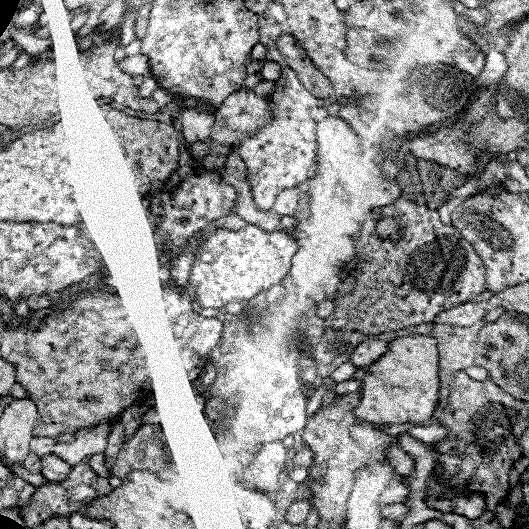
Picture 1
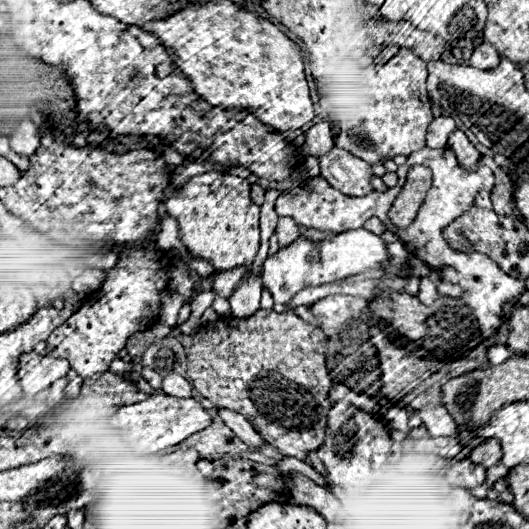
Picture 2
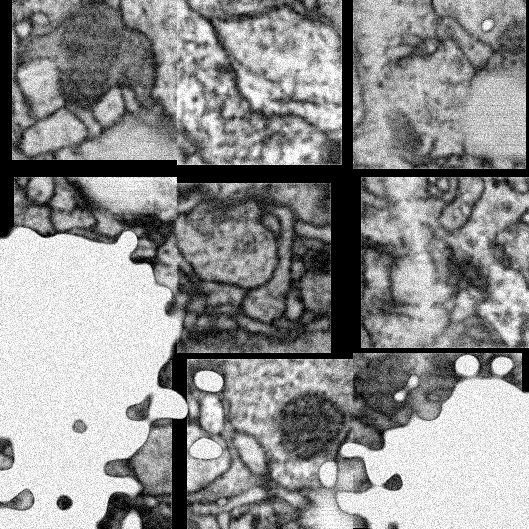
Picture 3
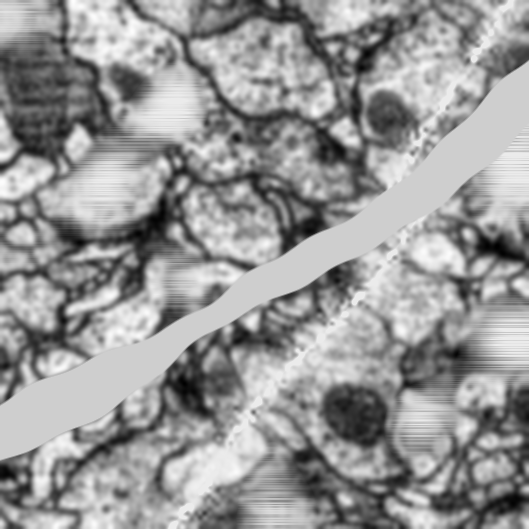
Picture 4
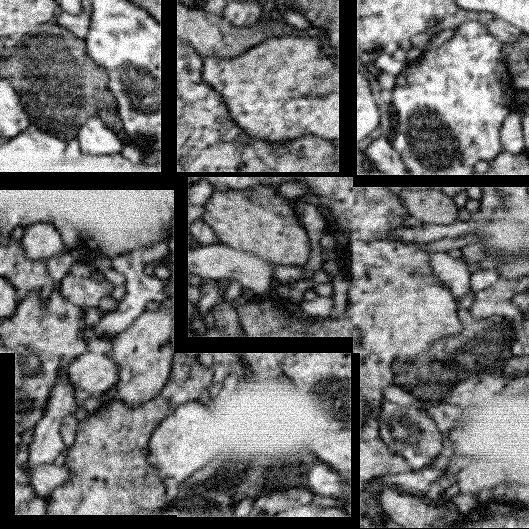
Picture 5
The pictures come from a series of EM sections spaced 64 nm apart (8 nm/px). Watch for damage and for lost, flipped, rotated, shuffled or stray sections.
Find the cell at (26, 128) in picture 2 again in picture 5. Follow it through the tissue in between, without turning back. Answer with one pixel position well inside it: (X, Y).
(95, 138)

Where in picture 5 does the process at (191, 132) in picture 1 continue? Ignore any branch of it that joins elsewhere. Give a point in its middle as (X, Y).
(384, 158)

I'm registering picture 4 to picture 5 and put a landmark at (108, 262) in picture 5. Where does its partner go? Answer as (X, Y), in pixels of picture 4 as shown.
(92, 252)

